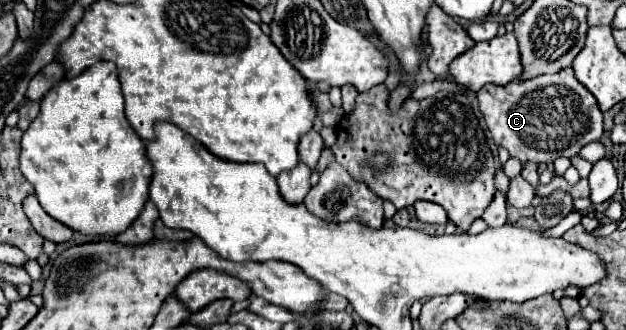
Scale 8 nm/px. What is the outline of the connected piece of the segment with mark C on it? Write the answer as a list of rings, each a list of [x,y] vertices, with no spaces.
[[[569,67],[555,75],[511,81],[505,87],[485,85],[477,99],[495,145],[505,147],[521,163],[547,163],[557,157],[573,157],[583,145],[599,141],[603,135],[603,113],[597,107],[597,99],[575,79]]]

